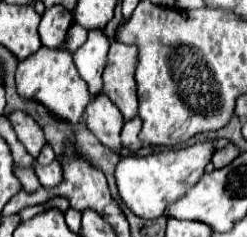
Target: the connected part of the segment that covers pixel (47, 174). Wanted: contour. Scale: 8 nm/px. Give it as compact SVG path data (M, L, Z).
M56 159L54 163L42 167L42 165L34 165L34 173L40 181L42 187L56 187L62 181L62 169L60 169L60 161Z

